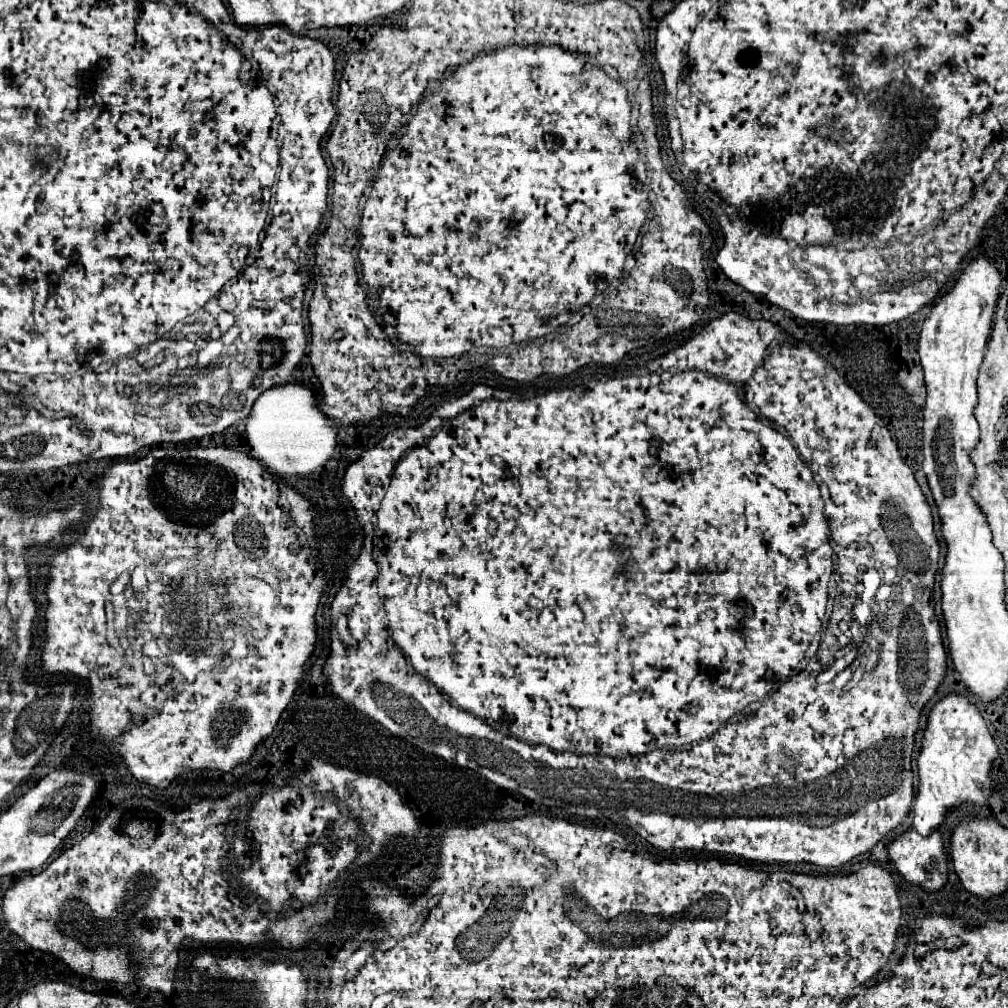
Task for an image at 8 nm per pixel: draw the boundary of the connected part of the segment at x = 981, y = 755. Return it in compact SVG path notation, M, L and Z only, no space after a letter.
M952 692L940 700L930 712L922 752L918 754L920 790L912 810L912 824L916 832L920 836L930 836L940 830L950 810L964 804L986 806L986 800L992 794L990 772L996 758L998 746L970 698Z

